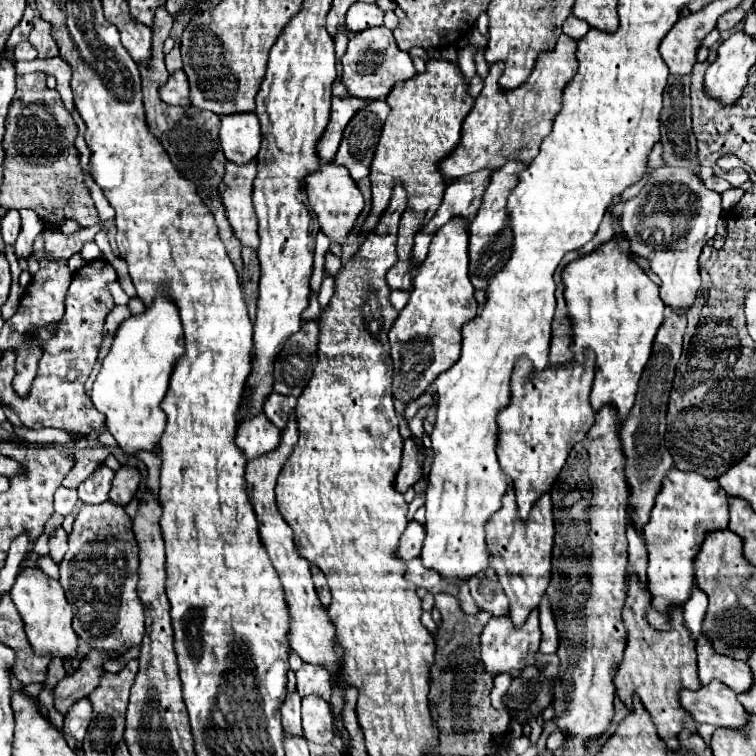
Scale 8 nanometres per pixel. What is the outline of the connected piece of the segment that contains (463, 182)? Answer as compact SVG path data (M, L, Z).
M476 171L472 175L464 175L460 179L452 179L452 183L448 183L444 199L436 211L436 215L432 217L432 221L420 229L416 233L416 243L414 243L414 263L420 265L426 259L428 253L428 245L434 237L434 233L454 215L460 215L468 221L472 221L476 217L476 211L480 209L482 203L482 195L488 187L488 179L492 177L492 171Z

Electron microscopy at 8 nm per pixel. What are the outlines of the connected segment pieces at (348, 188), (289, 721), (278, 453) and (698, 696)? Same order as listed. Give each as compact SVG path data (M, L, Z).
M324 163L324 165L320 165L320 171L314 171L312 175L306 175L304 183L306 183L308 201L310 201L312 209L314 209L314 213L318 215L320 229L332 241L344 243L348 231L354 227L356 217L360 215L360 211L364 207L362 193L358 189L358 185L352 183L352 177L348 175L348 169L346 167L340 167L336 163Z
M296 691L288 693L282 707L282 725L284 731L294 733L294 735L302 735L302 727L300 727L300 695L296 695Z
M292 413L292 417L288 419L288 427L282 431L278 449L270 451L268 455L262 455L262 457L256 457L256 459L248 461L248 465L246 465L248 497L250 497L252 507L256 511L256 517L258 517L260 541L266 547L274 569L280 575L280 583L282 583L282 589L284 589L284 599L286 599L290 619L292 619L292 625L290 625L290 631L288 631L290 647L302 657L302 661L314 663L314 665L324 665L334 675L336 669L340 667L340 651L336 651L332 647L334 645L334 625L332 625L326 609L318 601L316 591L314 591L314 583L312 583L312 575L310 575L310 563L304 561L302 555L298 555L296 543L294 543L294 537L292 537L292 529L288 527L288 523L280 515L280 511L276 507L276 499L274 499L276 479L278 479L278 475L282 471L282 465L286 463L288 455L292 453L292 449L296 445L296 439L298 439L298 427L296 427L296 415Z
M712 681L698 691L680 691L680 705L698 723L734 729L746 725L746 709L738 703L736 693L720 681Z

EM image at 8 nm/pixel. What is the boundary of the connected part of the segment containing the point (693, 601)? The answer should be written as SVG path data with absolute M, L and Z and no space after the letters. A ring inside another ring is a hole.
M696 585L692 589L690 599L684 603L684 619L688 629L692 631L692 639L698 639L700 631L702 631L702 621L708 609L708 597L704 595L704 591L700 591Z

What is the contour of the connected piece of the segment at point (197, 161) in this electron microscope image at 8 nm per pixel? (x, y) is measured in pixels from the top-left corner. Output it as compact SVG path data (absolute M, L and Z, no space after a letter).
M158 9L156 17L154 17L154 39L152 39L152 61L150 67L140 67L140 75L142 75L142 93L144 93L144 111L146 111L146 125L150 129L150 133L162 143L164 151L168 153L170 161L174 163L174 167L190 181L196 183L198 187L198 195L202 197L202 201L206 203L206 207L212 211L216 225L218 225L218 235L226 245L228 257L234 263L236 271L242 275L244 273L244 263L242 263L242 243L236 239L236 235L232 235L232 225L228 223L226 215L224 215L224 203L220 199L220 191L218 185L224 177L224 153L220 151L220 143L218 143L218 131L220 131L220 117L216 113L210 111L202 111L198 107L172 107L168 103L164 103L160 99L160 87L164 85L164 79L168 77L166 65L164 65L164 53L162 53L162 45L164 39L170 35L172 29L172 15L168 15L168 11Z

